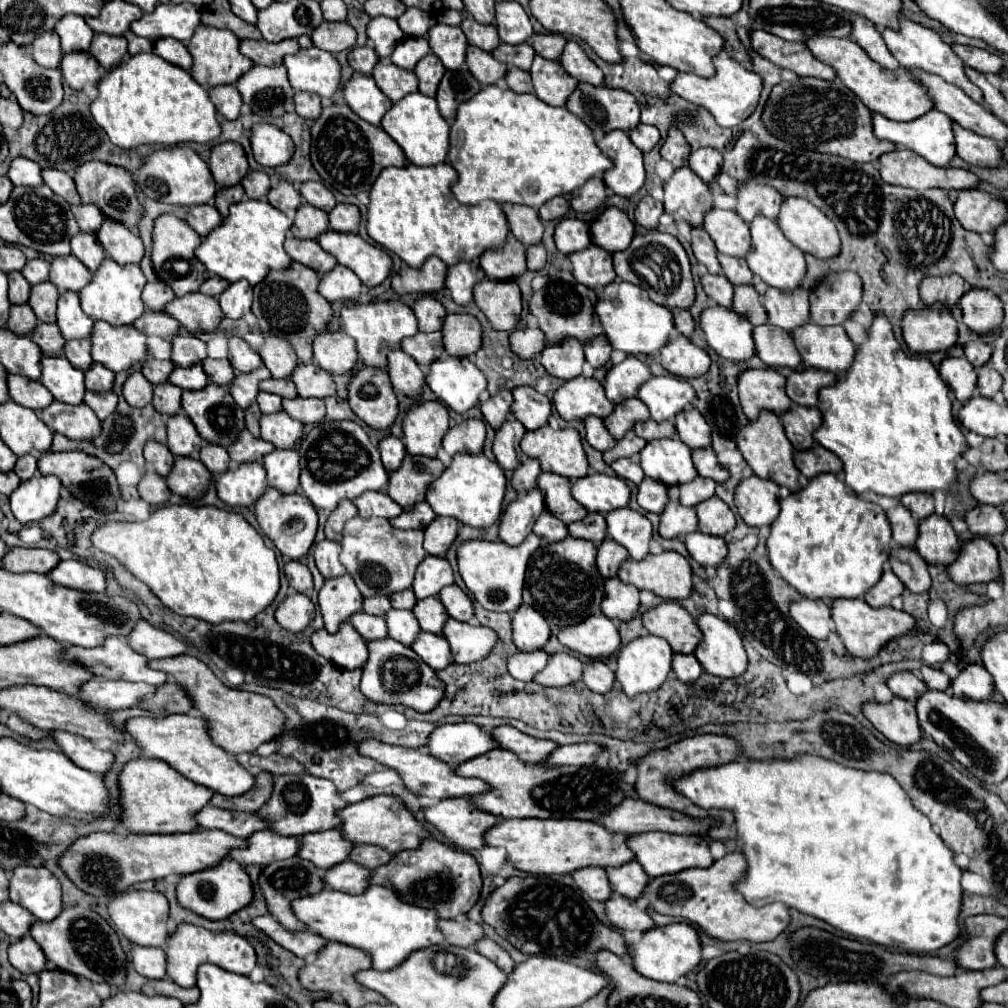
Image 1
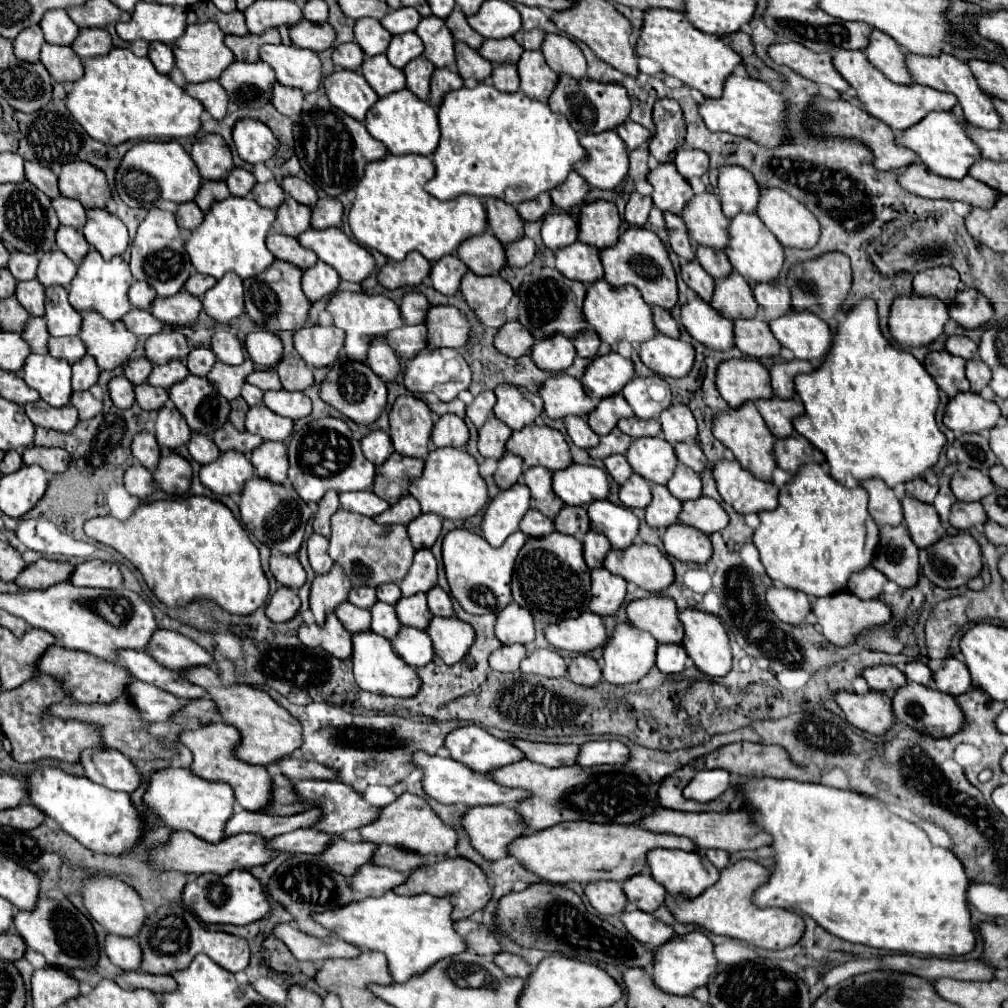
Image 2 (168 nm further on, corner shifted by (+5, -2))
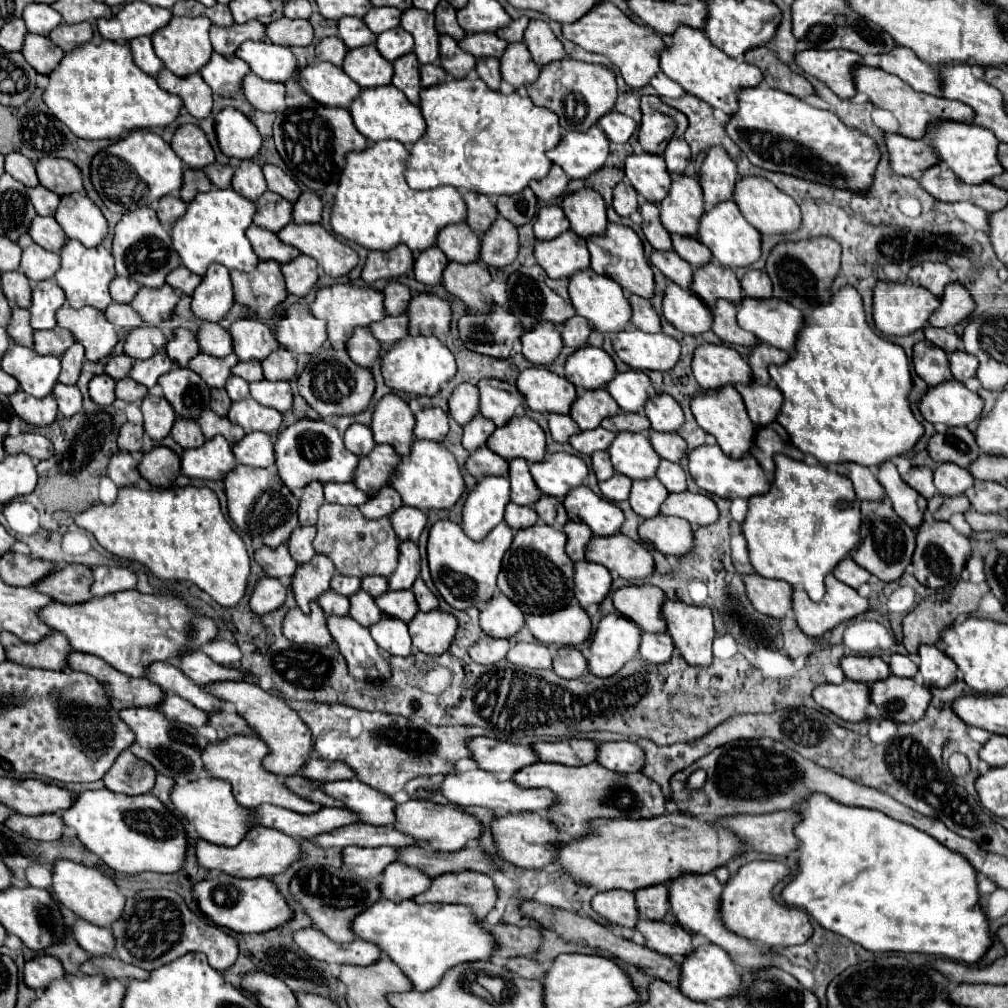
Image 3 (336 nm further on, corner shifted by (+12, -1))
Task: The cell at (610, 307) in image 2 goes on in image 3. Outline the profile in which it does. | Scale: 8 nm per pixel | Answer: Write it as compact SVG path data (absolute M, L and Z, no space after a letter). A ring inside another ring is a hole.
M592 269L580 271L578 275L572 275L570 279L570 299L576 309L576 315L588 319L592 329L600 333L620 333L630 327L630 317L632 317L632 307L628 299L624 297L624 291L618 283L604 275L596 275Z

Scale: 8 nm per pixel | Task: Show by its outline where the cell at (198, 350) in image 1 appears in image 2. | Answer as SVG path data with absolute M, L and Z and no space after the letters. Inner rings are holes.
M175 330L153 334L147 338L147 344L145 344L145 356L153 364L165 364L169 360L185 362L187 354L189 354L187 338Z

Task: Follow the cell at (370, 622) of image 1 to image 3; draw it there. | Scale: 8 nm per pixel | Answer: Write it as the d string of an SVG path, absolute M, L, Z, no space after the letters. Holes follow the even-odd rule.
M332 589L326 591L326 595L322 595L322 599L318 599L318 603L326 615L340 615L340 617L350 615L350 601L344 595L334 593Z

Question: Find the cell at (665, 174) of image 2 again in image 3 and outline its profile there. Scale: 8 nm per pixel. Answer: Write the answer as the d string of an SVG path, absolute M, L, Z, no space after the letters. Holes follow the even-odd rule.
M630 155L626 159L626 177L630 179L632 187L650 203L660 203L672 185L672 177L662 155Z

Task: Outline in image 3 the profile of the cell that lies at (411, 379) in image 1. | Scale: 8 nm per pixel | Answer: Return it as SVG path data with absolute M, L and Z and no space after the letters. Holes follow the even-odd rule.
M358 327L350 341L346 343L346 351L354 363L364 369L370 369L380 359L380 343L370 335L370 329Z

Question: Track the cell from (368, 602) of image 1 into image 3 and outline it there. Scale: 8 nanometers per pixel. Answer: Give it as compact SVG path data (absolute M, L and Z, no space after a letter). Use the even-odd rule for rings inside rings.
M336 575L332 579L332 591L344 595L344 597L352 597L354 593L360 591L360 579L358 577L342 577L342 575Z

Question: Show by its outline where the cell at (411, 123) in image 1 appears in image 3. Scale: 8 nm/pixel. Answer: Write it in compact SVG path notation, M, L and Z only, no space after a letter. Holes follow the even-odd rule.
M394 85L362 89L358 99L350 105L350 113L352 113L356 129L368 141L374 141L374 143L384 139L396 139L404 145L414 145L426 131L426 121L422 117L420 107L410 103L406 95L402 95L402 91L398 91Z

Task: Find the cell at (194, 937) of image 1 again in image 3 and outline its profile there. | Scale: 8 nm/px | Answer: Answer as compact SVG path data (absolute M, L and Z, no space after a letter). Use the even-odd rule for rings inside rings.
M140 891L134 899L126 901L124 915L114 923L112 933L116 937L116 953L124 963L138 965L146 971L154 971L190 951L206 953L208 963L216 971L226 971L238 959L238 943L212 923L206 923L192 913L184 899L174 891Z

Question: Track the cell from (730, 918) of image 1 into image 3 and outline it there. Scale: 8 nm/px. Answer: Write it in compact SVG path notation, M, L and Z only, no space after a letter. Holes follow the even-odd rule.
M750 861L742 865L724 885L720 895L720 919L724 927L744 939L768 945L768 947L790 947L806 943L812 935L810 917L806 911L796 907L786 907L772 899L772 887L788 875L788 867L778 861Z

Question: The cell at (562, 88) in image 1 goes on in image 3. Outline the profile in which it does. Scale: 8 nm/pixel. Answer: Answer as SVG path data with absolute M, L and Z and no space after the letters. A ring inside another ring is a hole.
M510 43L500 63L502 63L500 67L502 79L508 81L514 89L532 85L540 75L540 67L530 59L530 51L524 43Z

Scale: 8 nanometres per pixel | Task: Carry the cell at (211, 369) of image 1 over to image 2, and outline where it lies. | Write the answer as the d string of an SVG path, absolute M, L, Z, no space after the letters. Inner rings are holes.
M203 346L193 348L187 356L187 370L195 376L205 376L209 372L209 368L215 364L215 360L217 358L213 356L213 352L209 348L203 348Z

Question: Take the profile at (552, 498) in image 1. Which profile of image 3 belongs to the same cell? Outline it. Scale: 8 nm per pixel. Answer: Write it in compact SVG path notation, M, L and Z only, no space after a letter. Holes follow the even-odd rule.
M526 459L510 461L510 475L508 477L510 477L510 485L512 485L510 499L516 505L532 507L542 497L542 491L536 487L534 477L530 475L530 465Z

